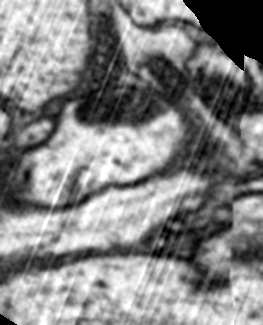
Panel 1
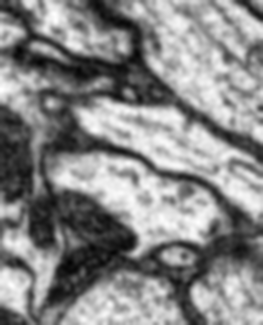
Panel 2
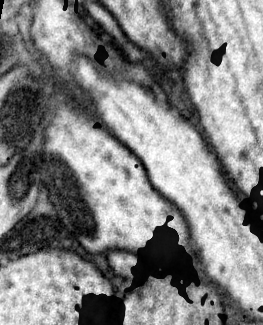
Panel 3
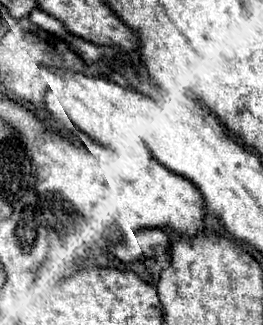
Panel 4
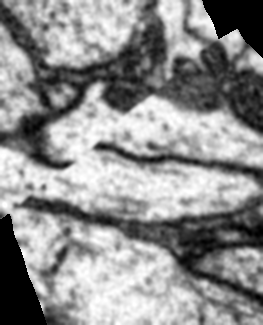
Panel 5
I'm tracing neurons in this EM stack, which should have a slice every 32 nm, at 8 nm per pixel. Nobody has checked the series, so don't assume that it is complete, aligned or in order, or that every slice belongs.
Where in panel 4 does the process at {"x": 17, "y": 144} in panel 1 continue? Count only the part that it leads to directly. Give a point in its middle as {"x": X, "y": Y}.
{"x": 152, "y": 244}

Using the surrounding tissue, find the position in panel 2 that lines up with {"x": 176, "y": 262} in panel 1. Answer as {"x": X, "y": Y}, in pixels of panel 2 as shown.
{"x": 154, "y": 67}

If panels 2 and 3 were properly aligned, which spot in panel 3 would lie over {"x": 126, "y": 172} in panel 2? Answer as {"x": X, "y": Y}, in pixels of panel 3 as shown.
{"x": 122, "y": 169}

